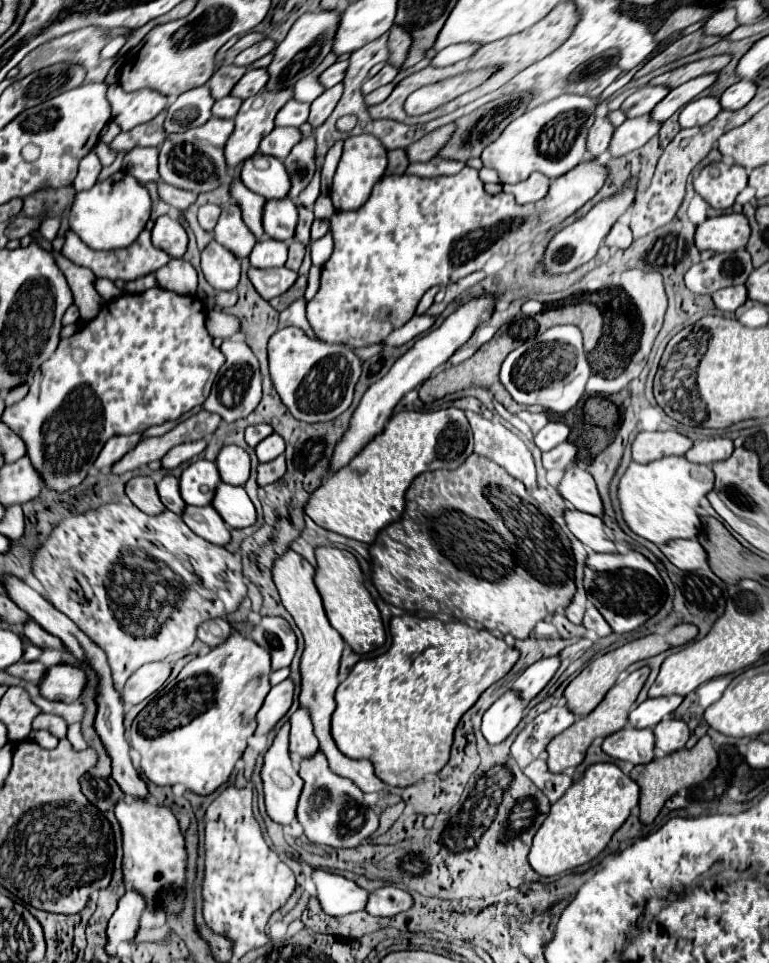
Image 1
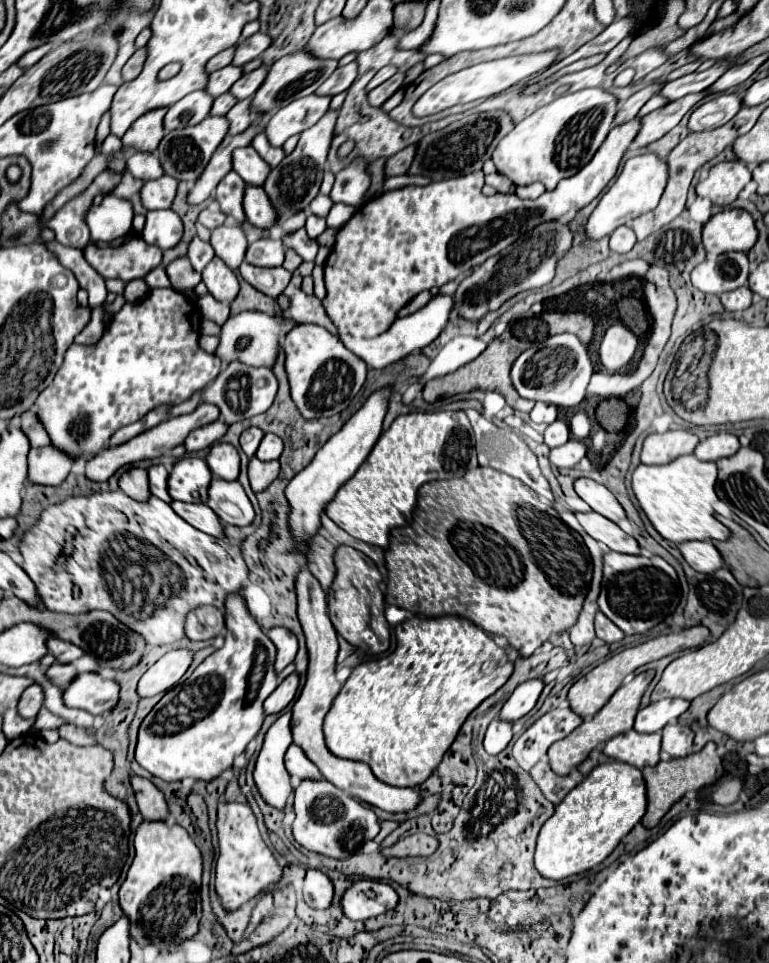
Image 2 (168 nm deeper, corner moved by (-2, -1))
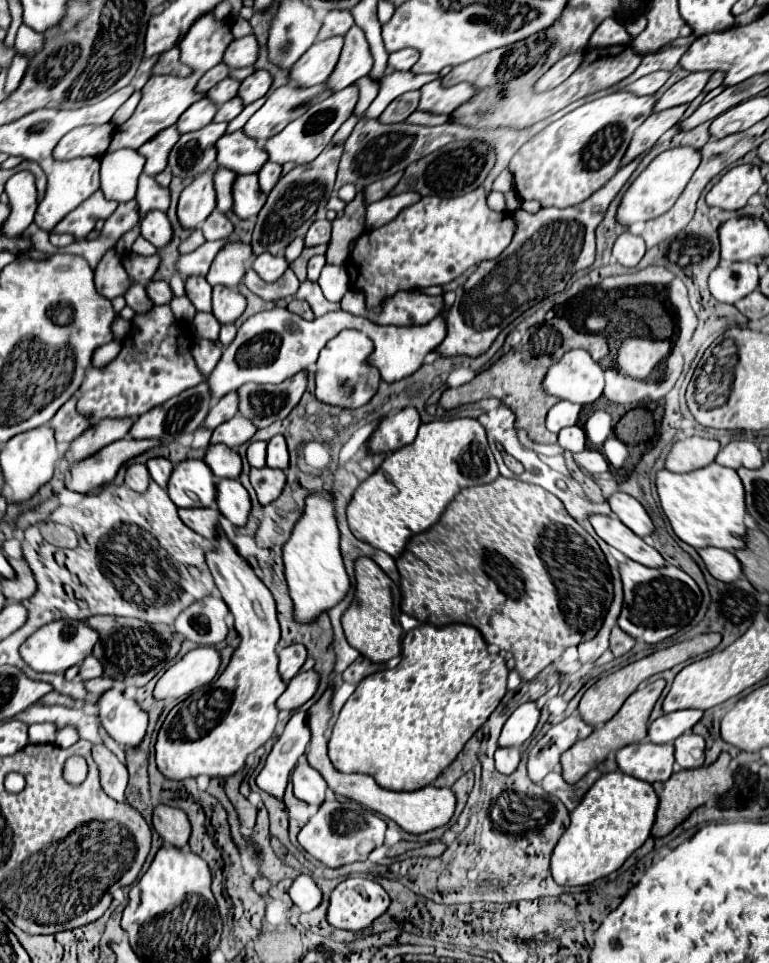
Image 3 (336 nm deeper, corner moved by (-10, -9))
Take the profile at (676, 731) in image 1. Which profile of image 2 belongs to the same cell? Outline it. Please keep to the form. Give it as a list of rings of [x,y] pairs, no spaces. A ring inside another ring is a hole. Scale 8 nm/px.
[[[671,721],[663,727],[663,743],[661,749],[667,751],[671,757],[685,757],[691,753],[693,745],[693,731],[677,721]]]

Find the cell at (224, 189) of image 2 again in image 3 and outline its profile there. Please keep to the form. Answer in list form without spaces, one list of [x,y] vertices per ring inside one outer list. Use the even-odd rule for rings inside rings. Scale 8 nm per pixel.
[[[217,165],[213,173],[213,187],[215,187],[215,199],[217,199],[217,209],[219,211],[231,211],[231,183],[235,181],[235,173],[227,167]]]

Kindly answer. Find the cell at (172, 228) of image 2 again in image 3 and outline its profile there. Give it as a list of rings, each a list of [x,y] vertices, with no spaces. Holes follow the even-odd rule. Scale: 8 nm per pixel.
[[[149,211],[141,219],[141,235],[151,241],[157,249],[171,241],[171,225],[163,211]]]

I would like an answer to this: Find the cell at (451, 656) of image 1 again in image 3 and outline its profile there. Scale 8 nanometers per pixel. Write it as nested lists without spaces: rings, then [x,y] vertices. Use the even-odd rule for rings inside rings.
[[[419,625],[403,639],[397,667],[365,677],[333,725],[329,759],[341,773],[371,775],[391,791],[415,791],[437,779],[487,721],[507,691],[507,667],[471,625]]]

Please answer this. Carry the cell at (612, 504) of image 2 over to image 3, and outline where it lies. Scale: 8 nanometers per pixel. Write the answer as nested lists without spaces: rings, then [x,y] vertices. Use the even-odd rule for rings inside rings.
[[[613,493],[609,497],[609,503],[611,503],[613,511],[617,513],[617,517],[627,527],[631,527],[631,531],[635,531],[637,535],[647,537],[647,535],[655,533],[655,525],[653,525],[651,515],[635,497],[631,497],[627,493]]]

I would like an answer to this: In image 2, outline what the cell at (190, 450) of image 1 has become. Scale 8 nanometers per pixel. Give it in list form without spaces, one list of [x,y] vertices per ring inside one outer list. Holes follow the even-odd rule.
[[[215,421],[211,423],[209,427],[199,427],[195,431],[191,431],[191,435],[185,439],[185,449],[187,453],[193,453],[193,451],[201,451],[201,449],[207,449],[211,447],[215,441],[219,441],[227,431],[227,425],[223,421]]]

